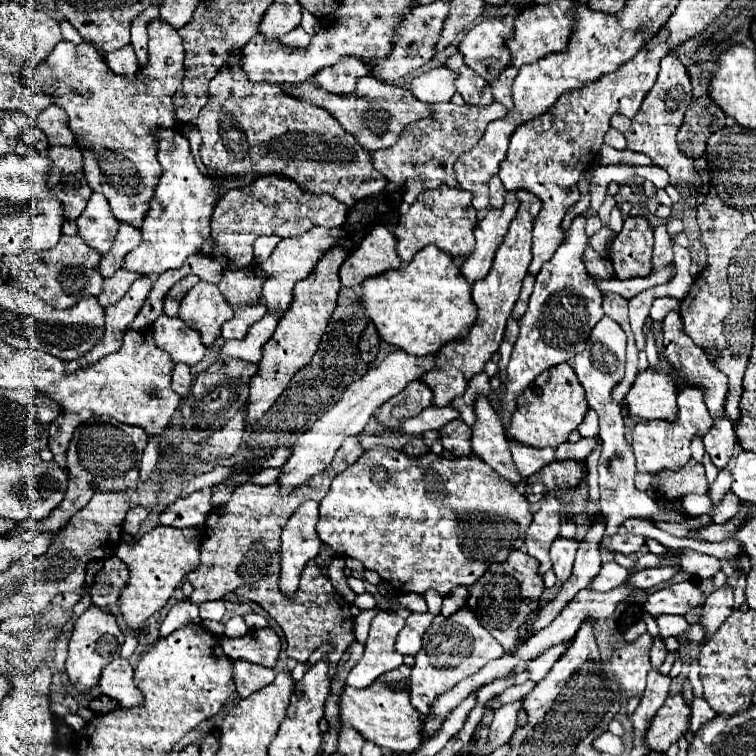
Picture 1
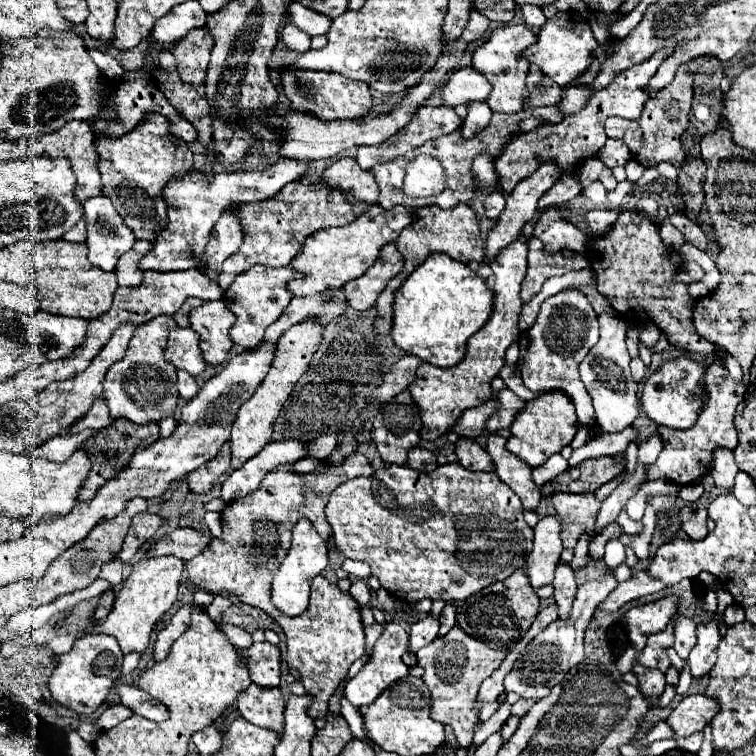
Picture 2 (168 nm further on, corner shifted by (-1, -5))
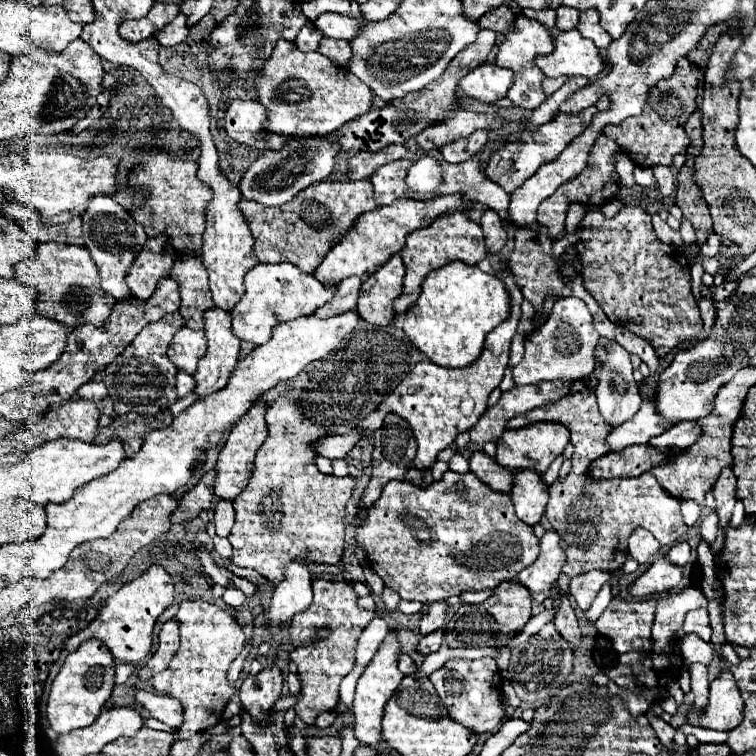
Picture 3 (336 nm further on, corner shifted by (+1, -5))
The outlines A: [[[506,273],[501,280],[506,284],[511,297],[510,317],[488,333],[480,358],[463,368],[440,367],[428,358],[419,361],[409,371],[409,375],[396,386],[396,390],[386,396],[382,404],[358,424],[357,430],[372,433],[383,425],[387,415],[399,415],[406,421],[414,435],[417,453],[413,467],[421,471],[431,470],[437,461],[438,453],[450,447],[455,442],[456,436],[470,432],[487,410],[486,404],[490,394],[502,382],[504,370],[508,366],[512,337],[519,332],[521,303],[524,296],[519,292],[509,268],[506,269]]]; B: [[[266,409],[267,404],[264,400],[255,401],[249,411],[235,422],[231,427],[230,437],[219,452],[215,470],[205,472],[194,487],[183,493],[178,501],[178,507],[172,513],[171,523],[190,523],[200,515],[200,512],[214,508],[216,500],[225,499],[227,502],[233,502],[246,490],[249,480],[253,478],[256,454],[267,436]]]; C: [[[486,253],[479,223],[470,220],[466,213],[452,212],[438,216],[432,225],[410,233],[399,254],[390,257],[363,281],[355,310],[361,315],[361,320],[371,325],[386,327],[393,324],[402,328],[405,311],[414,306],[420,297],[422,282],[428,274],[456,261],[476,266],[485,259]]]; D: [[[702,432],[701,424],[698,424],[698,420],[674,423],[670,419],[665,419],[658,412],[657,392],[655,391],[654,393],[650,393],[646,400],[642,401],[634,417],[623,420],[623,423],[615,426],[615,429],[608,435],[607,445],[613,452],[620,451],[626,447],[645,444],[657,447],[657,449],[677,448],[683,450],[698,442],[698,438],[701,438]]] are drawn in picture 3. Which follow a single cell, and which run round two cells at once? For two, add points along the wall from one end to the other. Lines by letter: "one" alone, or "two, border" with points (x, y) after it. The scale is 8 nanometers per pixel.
A: one
B: two, border (215, 470), (212, 490), (216, 499)
C: two, border (399, 253), (403, 263), (404, 275), (401, 292), (392, 303), (394, 311), (393, 323)
D: two, border (675, 423), (667, 430), (653, 437), (649, 443)

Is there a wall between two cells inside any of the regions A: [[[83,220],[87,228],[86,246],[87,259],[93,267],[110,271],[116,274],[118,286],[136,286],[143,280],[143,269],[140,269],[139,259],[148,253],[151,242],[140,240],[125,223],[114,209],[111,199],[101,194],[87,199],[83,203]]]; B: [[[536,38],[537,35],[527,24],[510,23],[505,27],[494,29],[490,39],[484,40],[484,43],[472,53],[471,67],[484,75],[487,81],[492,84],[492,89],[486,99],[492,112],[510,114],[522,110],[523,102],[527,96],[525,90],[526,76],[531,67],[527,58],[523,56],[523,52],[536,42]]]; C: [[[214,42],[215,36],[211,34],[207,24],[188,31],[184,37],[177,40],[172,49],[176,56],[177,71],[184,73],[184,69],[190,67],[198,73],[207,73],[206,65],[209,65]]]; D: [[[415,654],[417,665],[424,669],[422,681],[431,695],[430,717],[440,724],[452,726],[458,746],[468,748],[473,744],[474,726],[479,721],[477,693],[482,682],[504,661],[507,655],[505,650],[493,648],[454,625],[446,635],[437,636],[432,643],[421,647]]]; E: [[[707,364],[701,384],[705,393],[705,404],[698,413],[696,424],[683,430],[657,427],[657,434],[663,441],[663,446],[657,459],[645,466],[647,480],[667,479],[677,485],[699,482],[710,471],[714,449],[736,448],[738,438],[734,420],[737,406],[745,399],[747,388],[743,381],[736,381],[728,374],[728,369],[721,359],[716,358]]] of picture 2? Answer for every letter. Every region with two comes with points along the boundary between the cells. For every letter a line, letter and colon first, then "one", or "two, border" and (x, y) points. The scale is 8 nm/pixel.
A: two, border (137, 238), (132, 246), (117, 259), (113, 271)
B: one
C: one
D: one
E: one

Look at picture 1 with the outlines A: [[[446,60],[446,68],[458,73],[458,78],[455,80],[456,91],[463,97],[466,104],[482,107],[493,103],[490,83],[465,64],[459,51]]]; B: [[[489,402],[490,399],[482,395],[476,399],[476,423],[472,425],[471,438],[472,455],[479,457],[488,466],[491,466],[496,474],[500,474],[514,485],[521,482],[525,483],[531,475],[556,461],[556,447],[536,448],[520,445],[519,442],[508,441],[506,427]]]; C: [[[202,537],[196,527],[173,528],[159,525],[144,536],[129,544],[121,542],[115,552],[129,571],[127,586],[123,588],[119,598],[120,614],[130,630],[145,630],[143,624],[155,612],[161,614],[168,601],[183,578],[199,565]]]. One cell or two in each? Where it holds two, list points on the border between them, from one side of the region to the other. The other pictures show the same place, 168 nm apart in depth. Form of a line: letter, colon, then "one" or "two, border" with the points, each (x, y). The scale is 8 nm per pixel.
A: one
B: two, border (508, 441), (508, 448), (511, 460), (515, 464), (515, 469), (525, 479)
C: one

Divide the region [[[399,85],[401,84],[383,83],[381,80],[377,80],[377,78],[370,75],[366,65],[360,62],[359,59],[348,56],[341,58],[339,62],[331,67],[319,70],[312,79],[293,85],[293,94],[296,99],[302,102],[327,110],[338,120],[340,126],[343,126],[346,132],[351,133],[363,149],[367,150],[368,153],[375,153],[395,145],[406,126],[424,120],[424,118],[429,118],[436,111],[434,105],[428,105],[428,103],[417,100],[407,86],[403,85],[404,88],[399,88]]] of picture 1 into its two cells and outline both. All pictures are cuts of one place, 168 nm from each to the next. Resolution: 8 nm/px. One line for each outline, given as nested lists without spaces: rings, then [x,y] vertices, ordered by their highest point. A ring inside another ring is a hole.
[[[354,56],[343,57],[335,65],[319,70],[312,84],[330,94],[348,95],[357,89],[358,79],[370,75],[368,68]]]
[[[367,75],[358,79],[357,89],[348,95],[330,94],[312,84],[312,79],[293,85],[296,99],[319,106],[335,117],[340,126],[346,132],[350,132],[355,140],[367,150],[368,153],[375,153],[384,148],[389,148],[399,141],[399,137],[412,123],[429,118],[436,111],[434,105],[428,105],[417,100],[407,86],[399,88],[399,83],[390,84],[377,80],[374,76]]]

